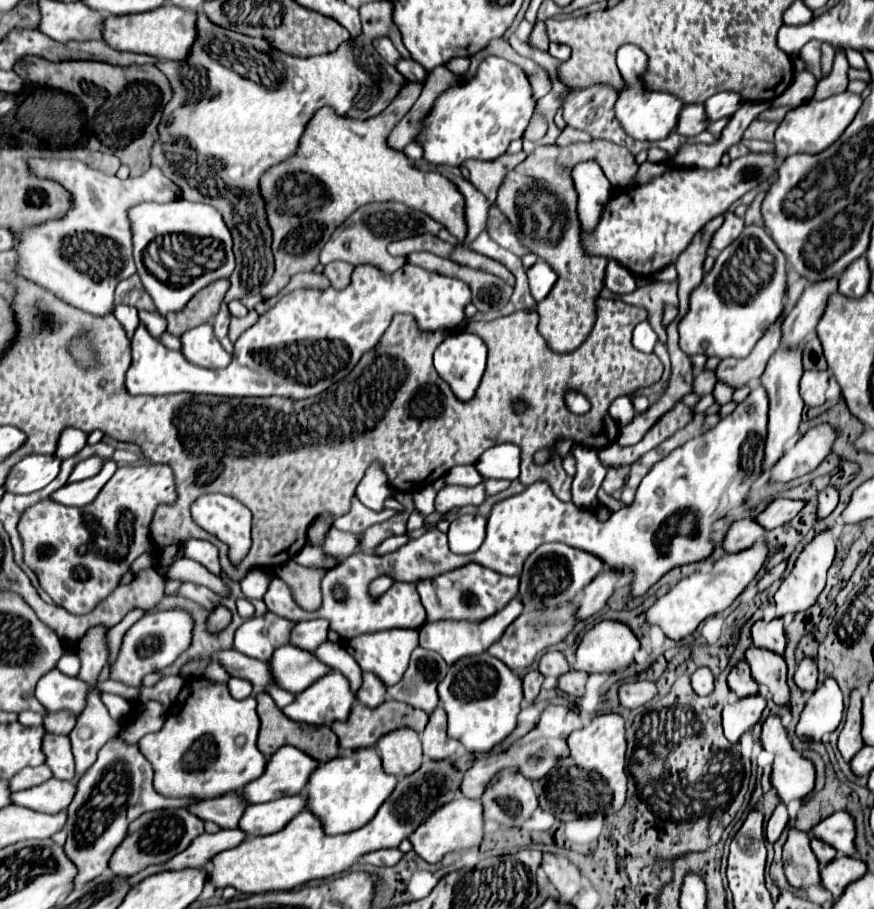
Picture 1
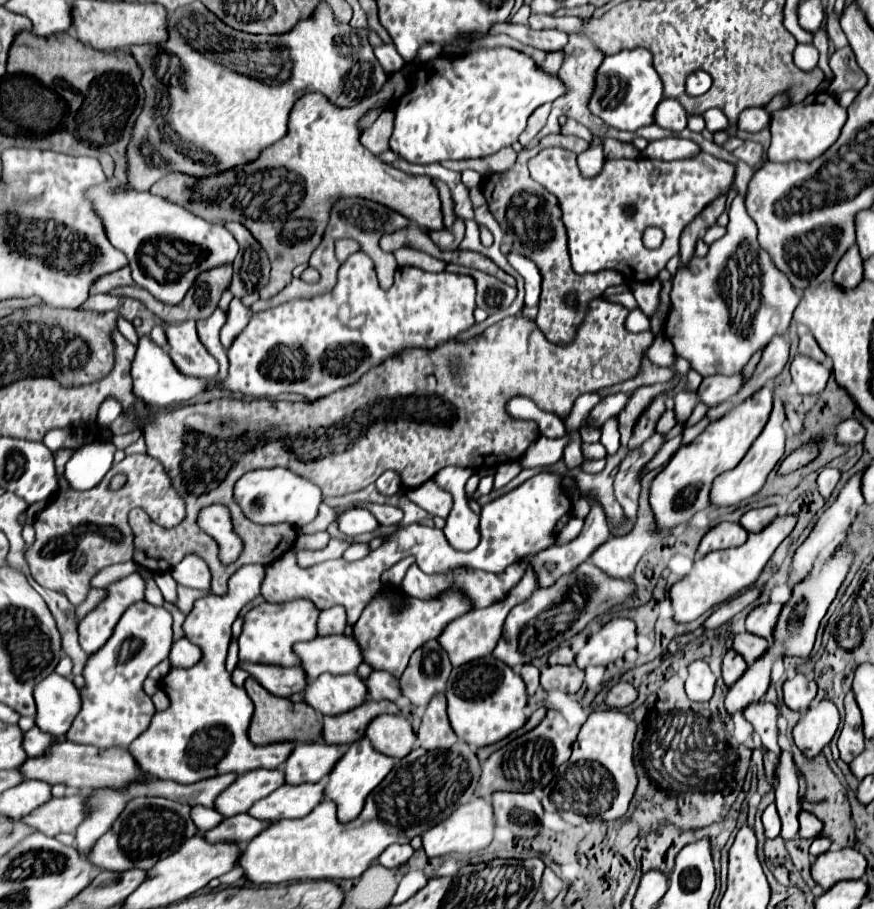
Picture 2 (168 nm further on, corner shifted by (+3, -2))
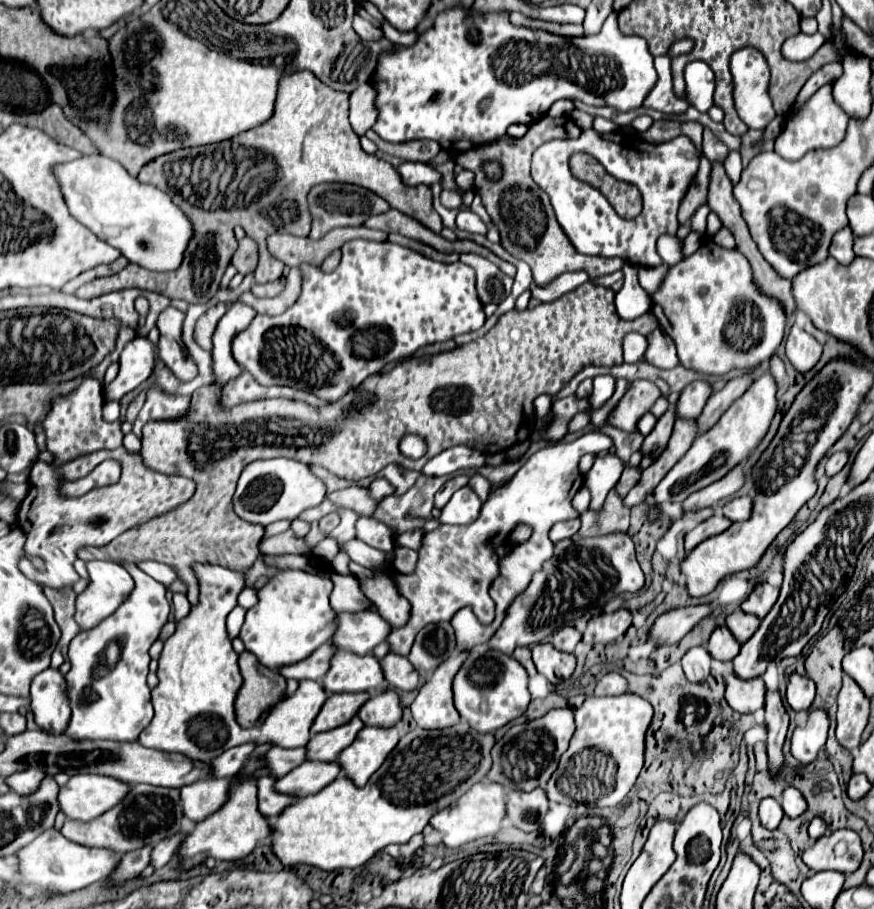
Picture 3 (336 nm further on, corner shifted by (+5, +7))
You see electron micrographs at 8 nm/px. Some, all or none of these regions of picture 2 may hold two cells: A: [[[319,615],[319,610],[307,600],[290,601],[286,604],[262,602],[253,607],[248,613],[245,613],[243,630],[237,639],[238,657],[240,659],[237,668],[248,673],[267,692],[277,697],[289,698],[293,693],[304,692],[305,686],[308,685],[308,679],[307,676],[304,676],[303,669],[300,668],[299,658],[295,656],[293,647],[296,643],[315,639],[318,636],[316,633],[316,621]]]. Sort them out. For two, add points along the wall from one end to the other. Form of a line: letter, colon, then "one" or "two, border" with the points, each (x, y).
A: two, border (240, 660), (245, 659), (252, 662), (280, 664), (283, 666), (299, 666)

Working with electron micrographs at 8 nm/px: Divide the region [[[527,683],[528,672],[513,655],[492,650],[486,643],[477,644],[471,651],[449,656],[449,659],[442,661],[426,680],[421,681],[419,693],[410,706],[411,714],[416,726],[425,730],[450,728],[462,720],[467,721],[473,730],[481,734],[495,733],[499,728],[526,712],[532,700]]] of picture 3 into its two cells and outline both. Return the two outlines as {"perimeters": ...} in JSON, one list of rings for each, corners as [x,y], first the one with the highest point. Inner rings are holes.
{"perimeters":[[[[486,643],[477,644],[454,678],[454,705],[460,719],[467,721],[473,730],[481,734],[495,733],[526,712],[532,700],[527,683],[528,672],[513,655],[492,650]]],[[[469,651],[449,656],[433,670],[426,680],[421,681],[419,693],[411,704],[411,714],[416,726],[425,730],[441,730],[460,722],[454,705],[452,684]]]]}

